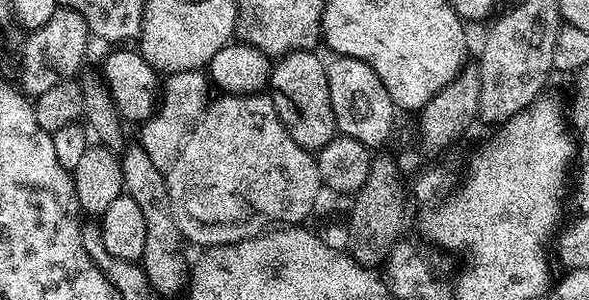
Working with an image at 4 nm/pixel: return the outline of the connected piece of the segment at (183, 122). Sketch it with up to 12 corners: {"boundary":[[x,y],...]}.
{"boundary":[[205,69],[165,79],[141,127],[152,164],[172,169],[212,101]]}

